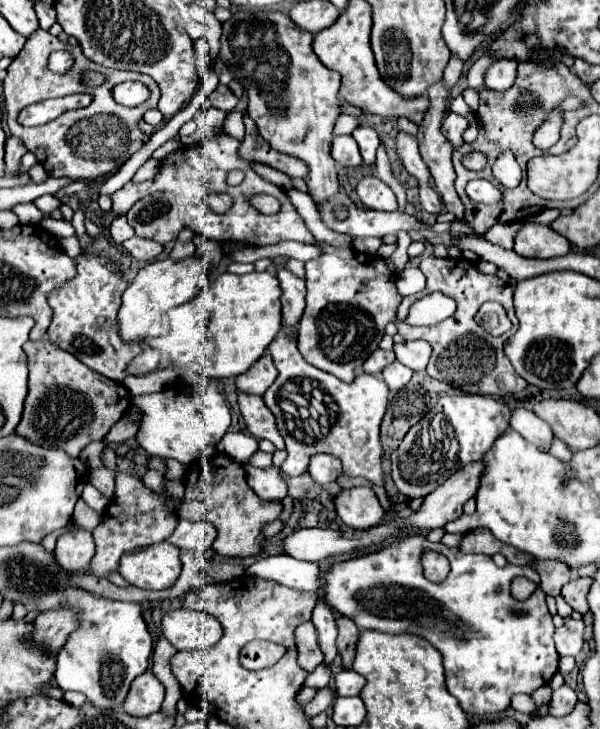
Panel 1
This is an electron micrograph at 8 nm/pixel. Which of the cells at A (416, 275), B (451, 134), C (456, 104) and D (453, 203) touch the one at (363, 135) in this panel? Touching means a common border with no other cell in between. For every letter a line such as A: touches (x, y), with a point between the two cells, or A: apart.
A: apart
B: apart
C: apart
D: apart

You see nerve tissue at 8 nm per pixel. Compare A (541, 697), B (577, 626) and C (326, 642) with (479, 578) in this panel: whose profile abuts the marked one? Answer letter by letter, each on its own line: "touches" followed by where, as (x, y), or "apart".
A: touches (539, 687)
B: touches (555, 643)
C: touches (326, 604)

